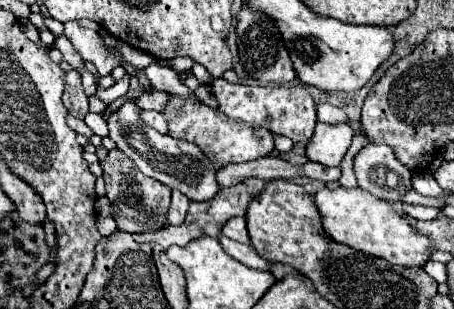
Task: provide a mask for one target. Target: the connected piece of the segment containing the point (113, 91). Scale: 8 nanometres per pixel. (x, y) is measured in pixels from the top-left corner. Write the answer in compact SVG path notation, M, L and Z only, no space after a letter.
M123 76L115 86L107 88L107 90L103 90L103 88L101 88L101 90L97 92L97 98L99 98L99 100L103 100L105 104L111 104L113 100L121 98L127 90L129 90L129 76Z

